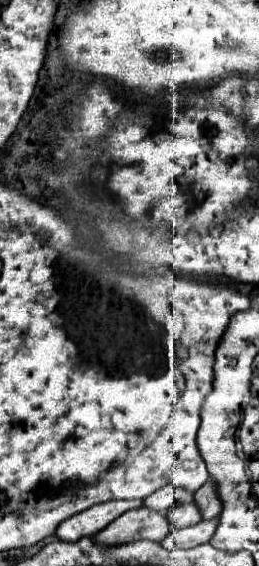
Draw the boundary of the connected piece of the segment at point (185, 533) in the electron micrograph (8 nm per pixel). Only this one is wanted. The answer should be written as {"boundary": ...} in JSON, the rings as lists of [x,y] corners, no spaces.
{"boundary":[[[217,518],[201,520],[199,524],[183,530],[173,530],[161,544],[167,550],[179,550],[179,548],[195,548],[199,544],[205,544],[211,540],[213,532],[217,528]]]}

